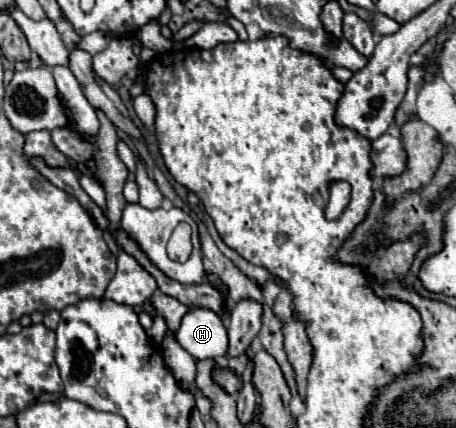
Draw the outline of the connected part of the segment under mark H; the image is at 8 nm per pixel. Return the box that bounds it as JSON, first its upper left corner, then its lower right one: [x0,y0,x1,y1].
[166,308,228,360]

